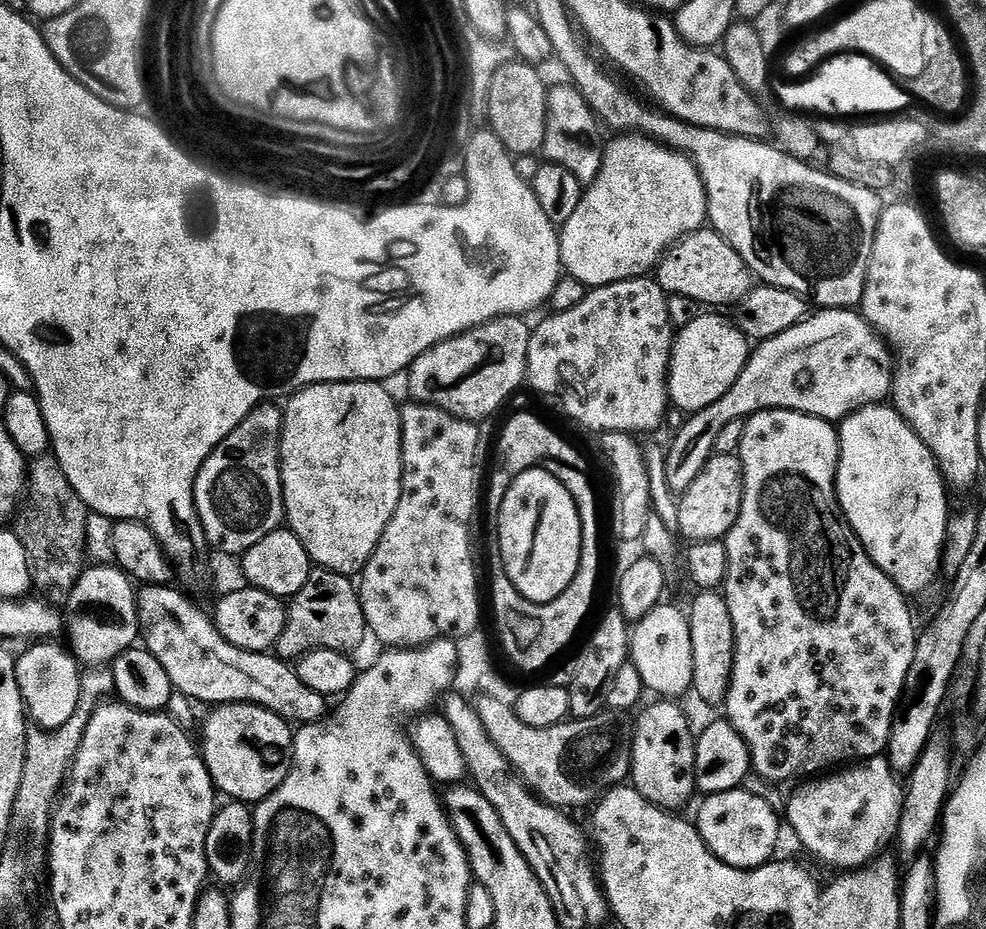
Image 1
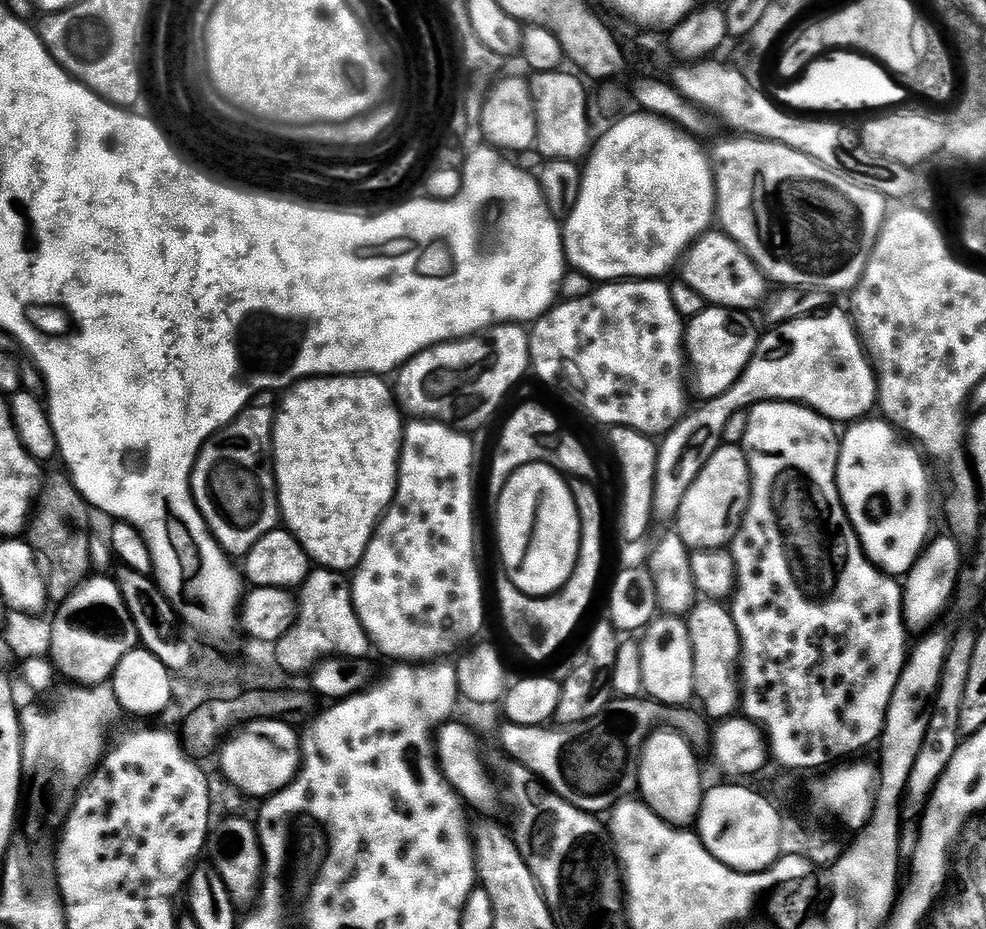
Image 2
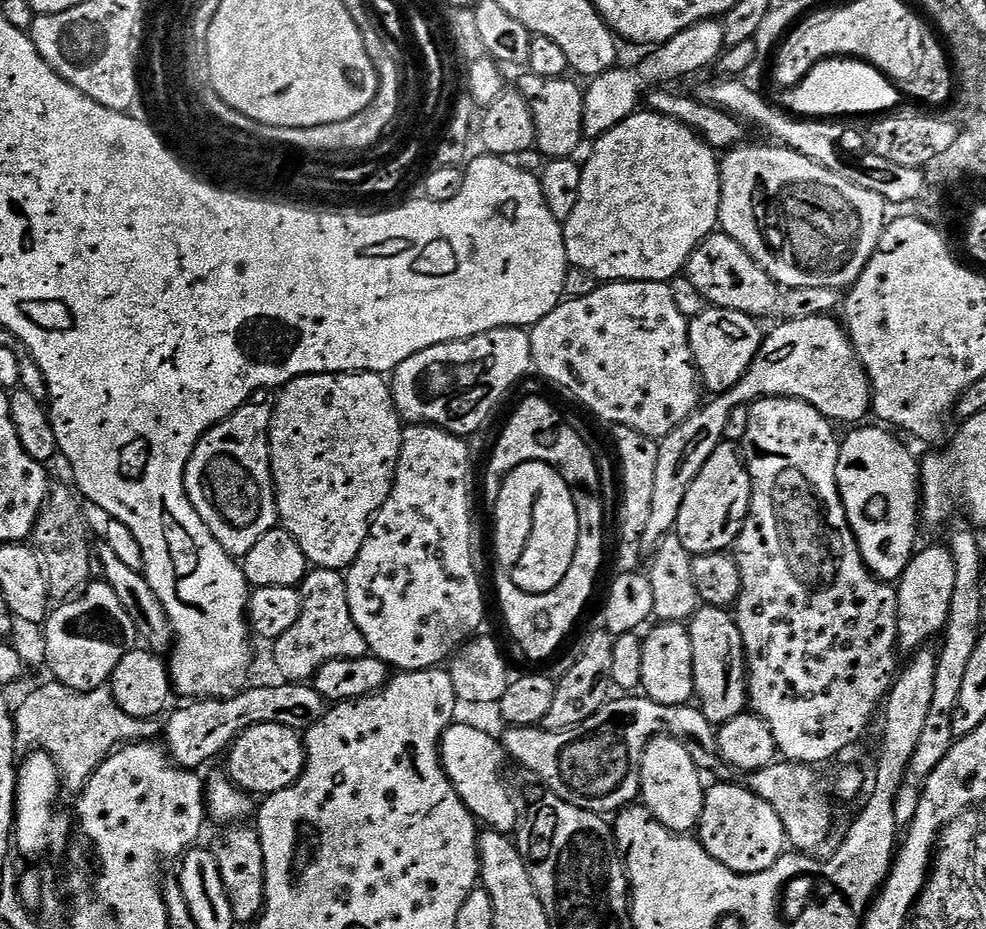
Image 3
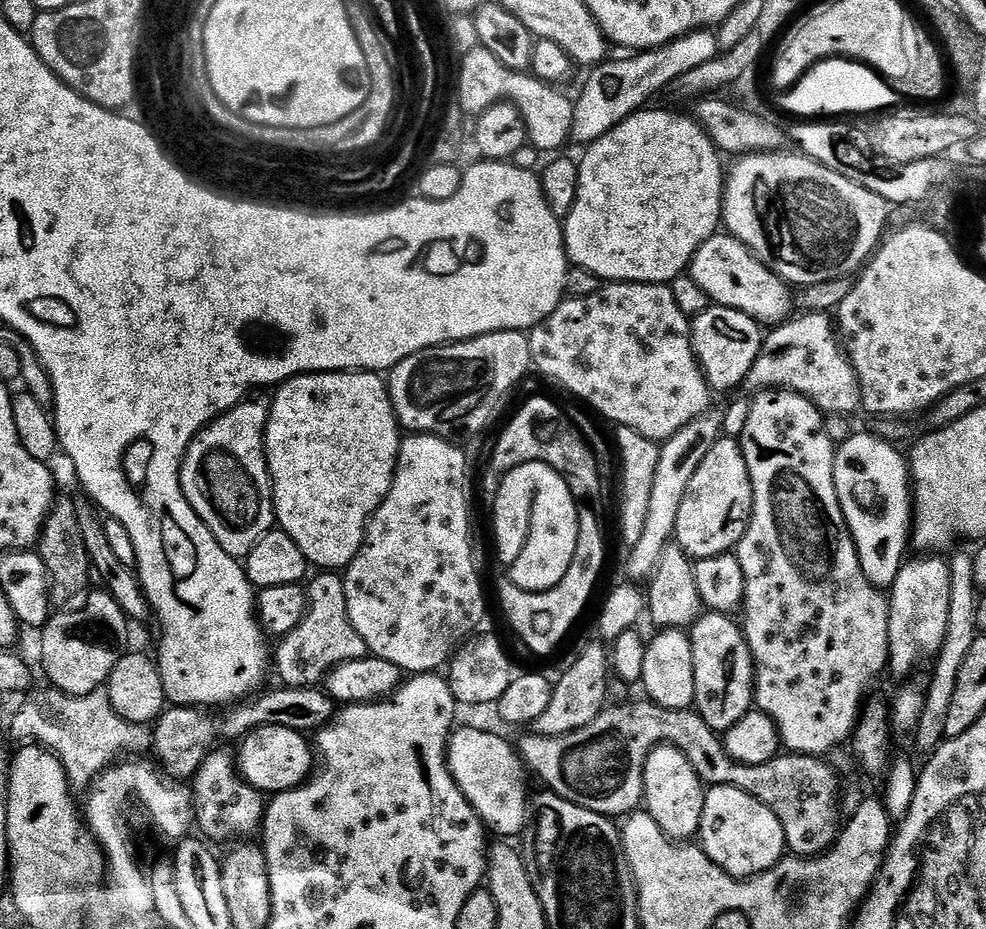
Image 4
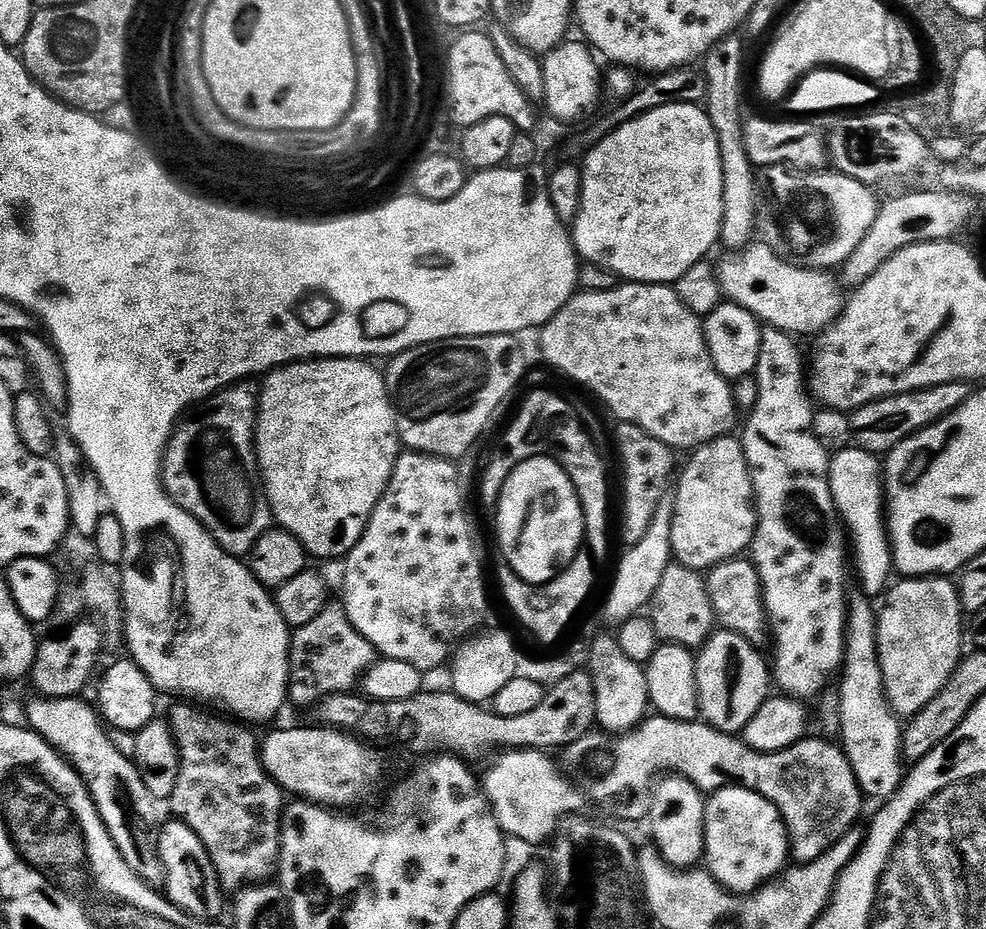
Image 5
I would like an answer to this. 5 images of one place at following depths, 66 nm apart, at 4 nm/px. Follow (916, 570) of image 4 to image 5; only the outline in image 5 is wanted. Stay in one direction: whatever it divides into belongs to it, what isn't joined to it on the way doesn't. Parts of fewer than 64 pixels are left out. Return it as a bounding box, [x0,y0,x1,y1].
[876,576,966,718]

